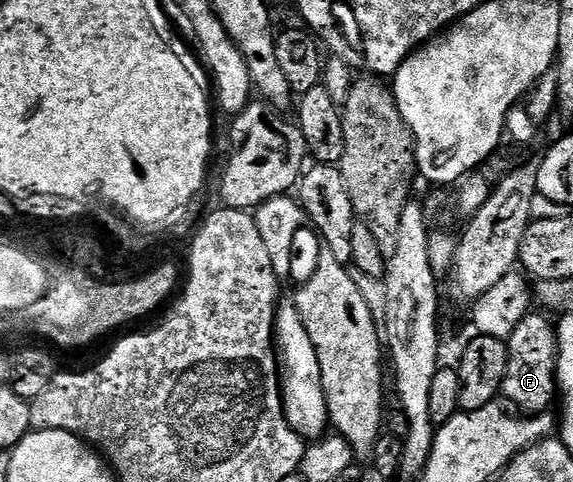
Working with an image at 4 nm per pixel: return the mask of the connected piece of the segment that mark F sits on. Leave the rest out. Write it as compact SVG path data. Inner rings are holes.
M528 313L505 342L507 344L507 368L503 378L502 398L520 407L527 417L544 414L547 406L557 399L555 361L557 358L557 327L543 313Z

